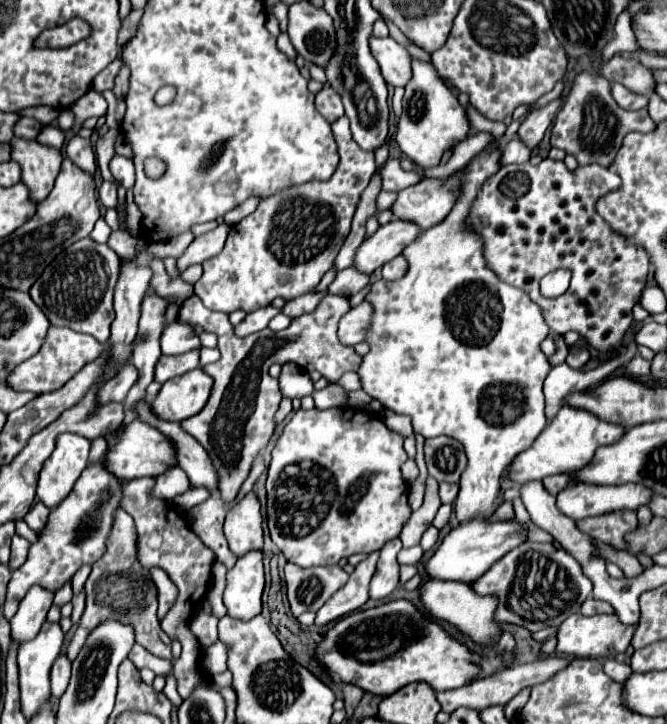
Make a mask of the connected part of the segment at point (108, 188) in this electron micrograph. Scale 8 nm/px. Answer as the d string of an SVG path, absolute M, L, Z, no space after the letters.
M103 181L103 185L99 187L99 201L105 207L115 207L117 205L117 185L111 181Z

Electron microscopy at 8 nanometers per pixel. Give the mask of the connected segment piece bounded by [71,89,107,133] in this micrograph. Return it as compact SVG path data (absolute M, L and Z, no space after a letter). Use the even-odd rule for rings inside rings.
M89 89L73 107L71 107L73 115L75 115L75 123L71 127L73 133L79 133L79 129L83 127L83 121L89 119L89 117L103 117L107 113L107 101L105 97L95 91L95 89Z

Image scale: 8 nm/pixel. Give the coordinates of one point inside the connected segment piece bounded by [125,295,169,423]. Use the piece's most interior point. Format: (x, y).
(152, 321)

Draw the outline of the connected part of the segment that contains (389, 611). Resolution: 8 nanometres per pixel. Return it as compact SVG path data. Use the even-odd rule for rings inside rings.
M403 599L341 617L323 635L323 641L315 649L315 657L343 683L357 685L377 697L387 697L409 683L421 681L425 681L435 691L455 689L477 677L493 675L499 669L509 667L513 661L513 655L473 655L439 623L431 621L425 613Z

